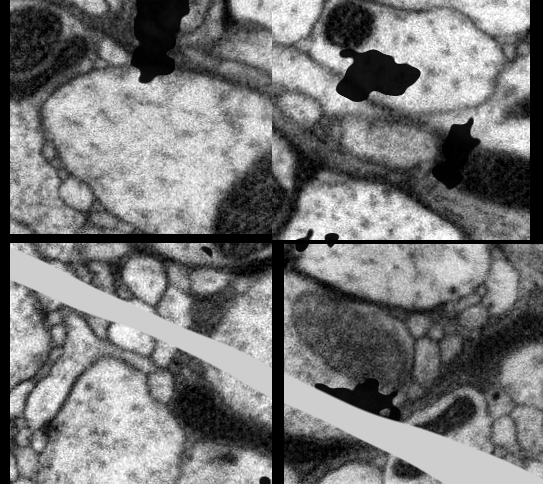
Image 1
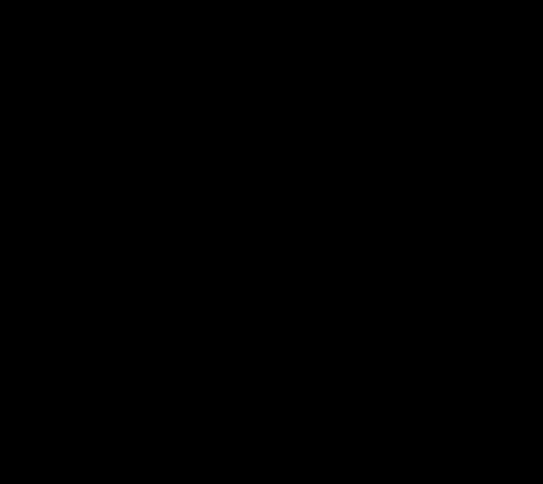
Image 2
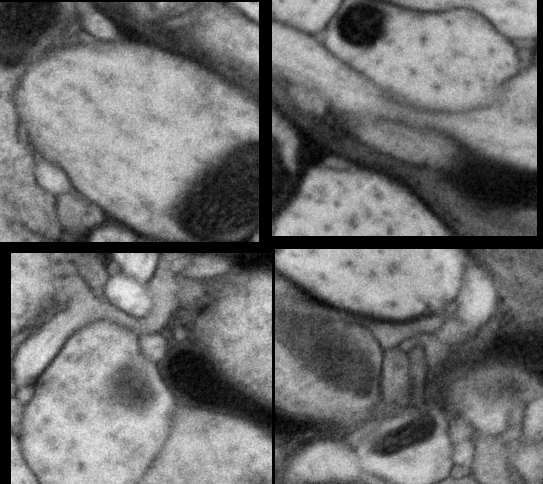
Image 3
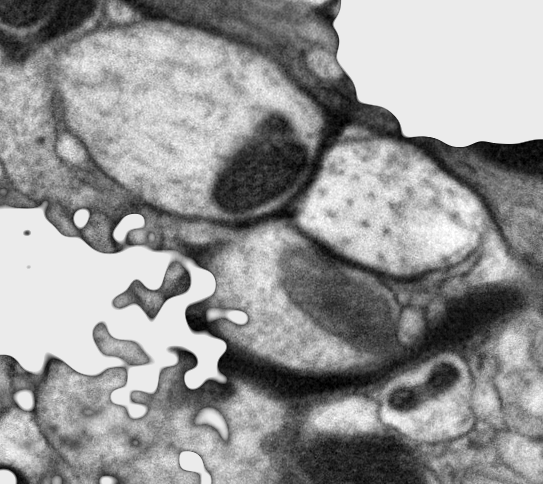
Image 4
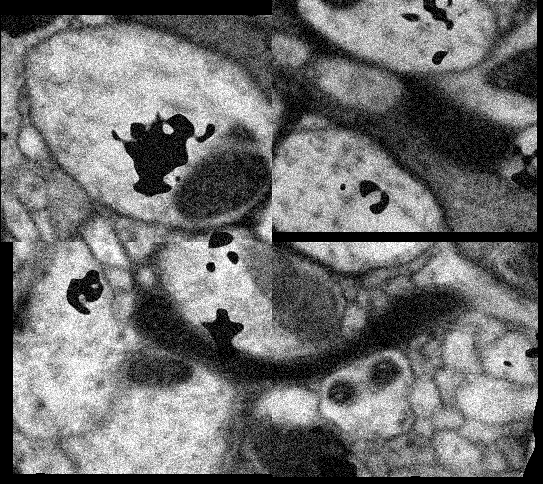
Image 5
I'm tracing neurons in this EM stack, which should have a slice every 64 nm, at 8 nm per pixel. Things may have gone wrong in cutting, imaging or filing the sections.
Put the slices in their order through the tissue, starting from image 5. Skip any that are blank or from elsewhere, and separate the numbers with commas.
5, 4, 1, 3

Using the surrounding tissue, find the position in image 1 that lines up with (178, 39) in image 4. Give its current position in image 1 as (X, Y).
(174, 83)

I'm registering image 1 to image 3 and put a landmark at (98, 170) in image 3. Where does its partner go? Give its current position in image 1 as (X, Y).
(125, 185)

